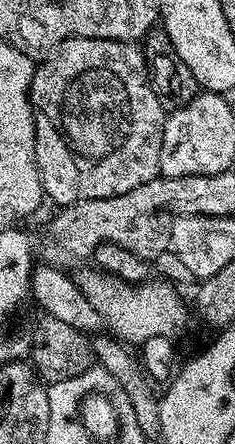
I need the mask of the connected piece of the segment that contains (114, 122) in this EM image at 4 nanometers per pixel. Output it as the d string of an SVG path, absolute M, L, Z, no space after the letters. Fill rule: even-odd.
M68 37L60 47L53 50L48 57L44 58L33 70L33 82L29 88L29 100L33 103L33 121L37 124L35 127L35 159L39 167L39 179L45 188L46 198L51 202L54 201L57 207L64 207L73 205L77 201L86 201L87 199L107 199L115 195L127 195L127 191L135 191L135 187L143 187L143 183L153 181L161 171L159 167L159 147L163 143L163 127L165 126L165 119L167 116L167 109L161 106L161 101L157 98L158 90L155 88L151 80L151 65L145 60L145 50L136 41L112 41L111 39L99 39L98 37Z

